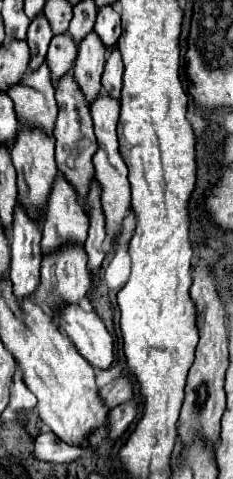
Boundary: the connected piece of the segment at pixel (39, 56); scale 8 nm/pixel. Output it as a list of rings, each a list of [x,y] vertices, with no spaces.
[[[45,16],[35,18],[35,22],[31,22],[29,30],[27,30],[27,44],[29,44],[29,50],[31,50],[29,70],[31,68],[35,70],[45,62],[49,42],[51,42],[51,34],[49,34],[49,24],[45,22]]]

